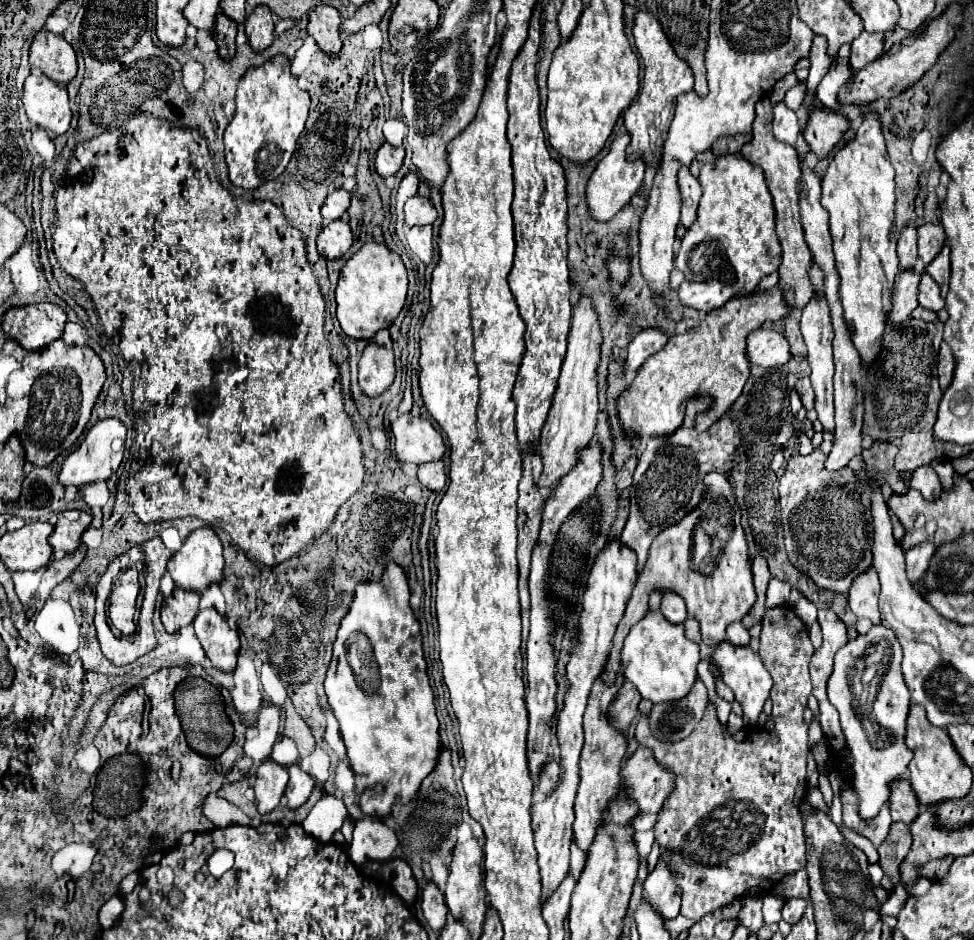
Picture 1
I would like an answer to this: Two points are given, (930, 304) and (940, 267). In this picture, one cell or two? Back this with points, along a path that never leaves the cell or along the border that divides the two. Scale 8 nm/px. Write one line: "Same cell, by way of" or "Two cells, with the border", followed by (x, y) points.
Two cells, with the border (923, 272), (929, 274), (929, 276), (933, 278), (934, 283), (936, 283), (936, 285), (938, 285), (938, 287), (940, 288), (941, 296), (944, 299)

